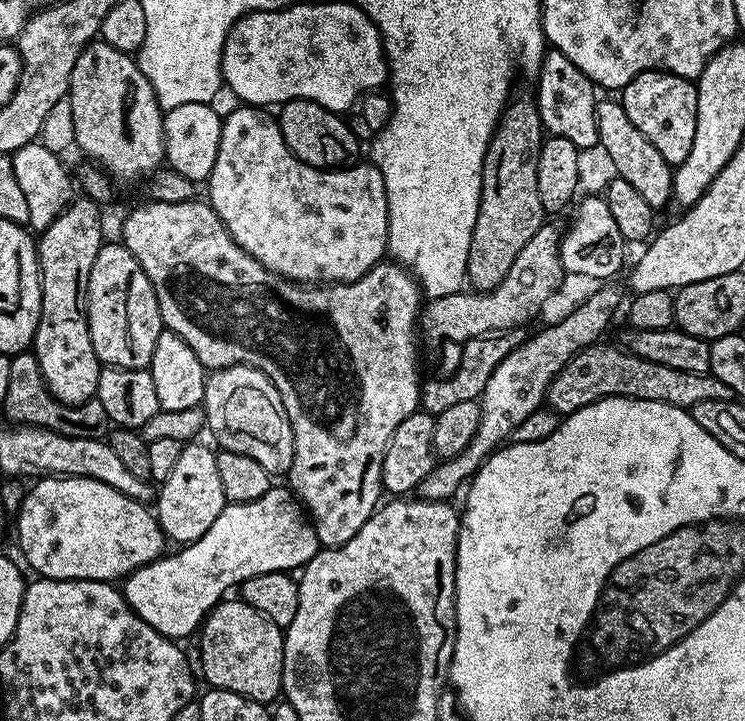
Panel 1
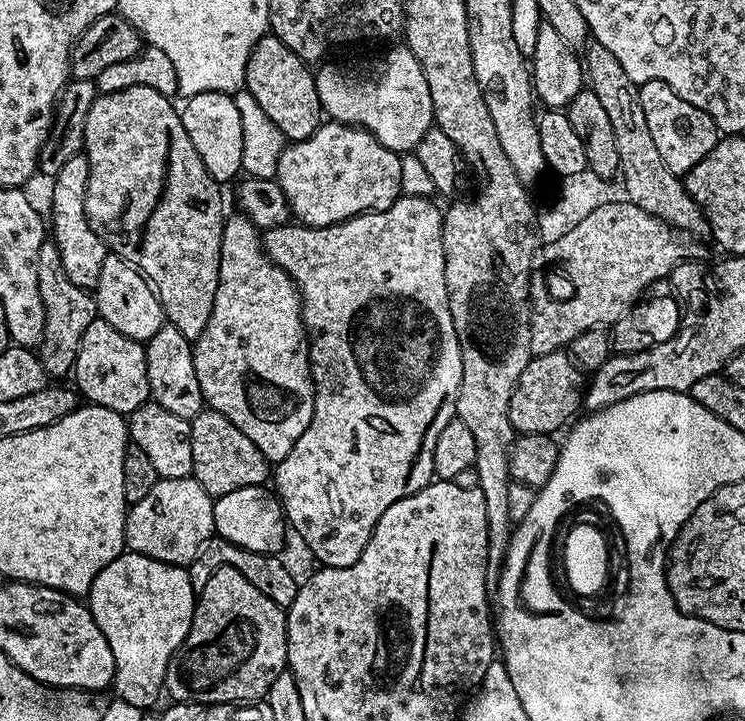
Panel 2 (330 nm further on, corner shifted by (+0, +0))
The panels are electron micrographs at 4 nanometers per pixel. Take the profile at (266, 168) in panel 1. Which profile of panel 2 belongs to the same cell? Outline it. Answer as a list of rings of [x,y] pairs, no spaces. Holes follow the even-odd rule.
[[[324,122],[310,138],[289,143],[282,150],[274,179],[288,199],[289,213],[299,223],[321,228],[360,216],[364,212],[385,212],[393,202],[400,199],[400,179],[404,165],[401,157],[390,151],[378,138],[350,124]]]

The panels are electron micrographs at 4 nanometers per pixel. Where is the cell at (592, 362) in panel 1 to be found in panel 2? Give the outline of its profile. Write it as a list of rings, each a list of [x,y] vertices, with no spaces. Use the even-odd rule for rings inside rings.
[[[567,351],[533,356],[526,370],[522,370],[514,394],[510,394],[512,429],[518,434],[556,434],[564,423],[567,425],[577,415],[576,411],[581,411],[585,395],[585,373]]]

